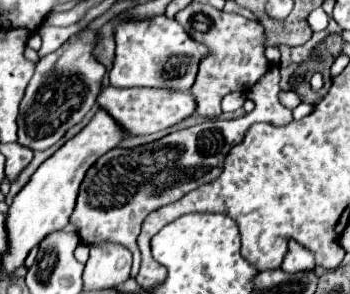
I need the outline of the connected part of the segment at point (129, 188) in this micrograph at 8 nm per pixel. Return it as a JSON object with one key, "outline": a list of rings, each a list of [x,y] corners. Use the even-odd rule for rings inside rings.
{"outline":[[[271,67],[255,87],[247,93],[255,101],[255,109],[243,117],[231,121],[205,121],[189,129],[181,129],[161,137],[155,143],[139,145],[133,149],[111,149],[103,155],[85,175],[71,223],[77,227],[83,243],[93,245],[101,241],[113,241],[125,245],[133,253],[133,271],[135,277],[141,263],[141,253],[137,247],[137,235],[141,223],[151,211],[157,211],[163,205],[179,201],[189,191],[217,179],[223,169],[223,159],[233,145],[237,145],[245,131],[255,121],[267,121],[271,125],[287,125],[293,121],[293,111],[279,103],[279,67]]]}

